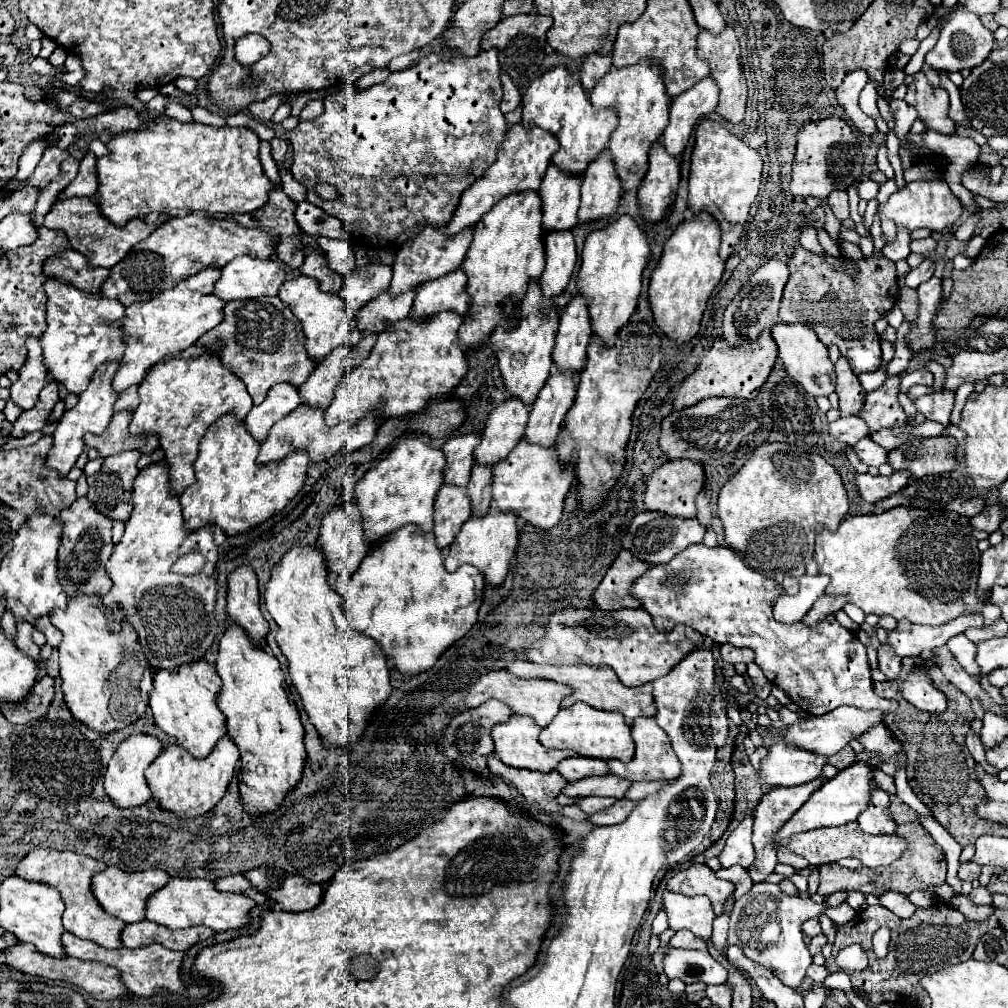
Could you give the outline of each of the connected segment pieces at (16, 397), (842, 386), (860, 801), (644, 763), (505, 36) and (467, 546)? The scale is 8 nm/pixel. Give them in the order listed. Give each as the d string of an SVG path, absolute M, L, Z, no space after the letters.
M27 336L27 350L29 350L27 362L19 370L19 380L13 382L13 386L11 386L13 402L23 410L33 408L41 388L47 382L47 368L45 368L45 362L43 362L43 348L41 348L37 336Z
M839 356L839 360L835 362L835 374L837 374L837 382L835 382L837 390L835 392L839 396L841 416L857 414L865 400L865 390L861 388L859 378L851 372L845 356Z
M855 762L849 768L841 770L837 776L827 780L819 790L815 790L809 800L775 832L775 844L781 840L797 834L797 832L807 832L815 828L825 828L825 826L841 826L847 822L857 820L859 812L865 810L865 796L869 794L869 780L873 778L873 768L865 762Z
M641 718L635 720L635 724L631 726L631 734L633 738L639 738L637 744L637 752L635 758L627 764L623 762L615 762L609 760L609 772L613 772L619 778L627 778L633 782L651 782L651 780L673 780L673 776L677 776L677 772L681 772L681 764L673 752L673 748L669 748L669 738L665 736L665 732L657 726L657 722L653 718Z
M537 12L535 14L507 16L495 28L491 28L489 32L483 34L481 48L483 50L497 48L501 70L507 72L515 80L515 84L523 90L529 84L529 80L533 80L533 76L537 76L541 72L543 58L545 58L545 48L547 48L547 36L545 34L547 34L551 24L553 24L553 18L537 14Z
M489 510L483 516L471 516L455 536L453 544L447 550L445 556L445 568L457 570L463 564L475 566L489 584L499 586L503 584L507 570L509 570L509 560L515 556L519 546L519 528L517 528L517 516L513 512L501 512L501 510Z

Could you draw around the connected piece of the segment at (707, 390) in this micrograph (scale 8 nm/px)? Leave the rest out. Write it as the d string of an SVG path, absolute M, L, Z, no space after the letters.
M769 330L761 332L757 342L745 340L745 344L737 344L733 348L729 348L729 344L725 344L721 340L715 342L709 348L709 352L705 354L705 358L701 360L701 364L697 366L697 370L681 382L681 388L673 402L673 410L693 406L699 400L713 398L713 396L733 396L733 398L743 398L743 400L755 398L759 388L767 380L767 376L775 364L775 358L777 358L777 344L773 344Z

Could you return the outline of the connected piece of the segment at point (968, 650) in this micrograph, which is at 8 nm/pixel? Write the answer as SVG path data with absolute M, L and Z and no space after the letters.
M957 634L955 638L951 638L947 642L947 646L969 675L981 677L980 668L975 662L975 644L971 640L967 640L965 634Z

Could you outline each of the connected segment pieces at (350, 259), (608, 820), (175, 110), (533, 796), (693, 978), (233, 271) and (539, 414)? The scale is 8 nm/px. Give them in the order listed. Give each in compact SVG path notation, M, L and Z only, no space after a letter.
M317 236L315 240L317 240L317 246L325 252L327 260L329 260L329 268L337 270L343 278L345 278L345 272L353 272L353 268L355 268L355 256L349 250L349 246L347 246L345 240L325 238L325 236Z
M617 800L611 808L607 810L601 810L601 812L595 812L595 814L589 814L587 820L595 826L607 826L607 824L621 824L621 820L625 820L625 816L633 810L633 804L631 800Z
M165 96L168 100L165 115L175 118L180 122L190 122L193 120L191 111L179 103L176 103L171 96Z
M495 754L487 756L487 768L497 778L511 782L527 802L553 800L561 792L561 788L567 784L567 780L557 770L533 772L533 770L511 768L511 766L503 764Z
M667 948L663 966L669 980L679 978L685 984L725 984L727 978L725 968L717 964L717 960L713 960L707 950Z
M237 256L221 268L221 278L215 284L215 294L229 300L245 300L257 296L277 296L287 272L283 262L269 258L257 260L255 256Z
M555 370L531 404L525 438L533 444L551 446L561 430L565 412L573 406L575 390L575 372Z

